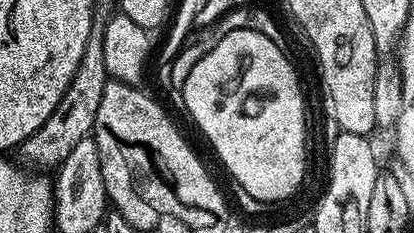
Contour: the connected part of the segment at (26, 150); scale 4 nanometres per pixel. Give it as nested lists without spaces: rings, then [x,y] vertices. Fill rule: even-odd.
[[[93,32],[86,44],[86,52],[82,52],[78,72],[74,72],[74,80],[70,80],[70,88],[66,88],[66,96],[58,100],[58,108],[54,108],[50,120],[46,120],[46,124],[42,124],[38,132],[34,132],[25,142],[20,143],[18,153],[25,158],[23,161],[29,167],[39,168],[44,172],[58,168],[64,163],[66,156],[70,156],[74,144],[78,144],[78,140],[89,137],[95,131],[98,104],[102,104],[102,91],[110,81],[106,60],[102,56],[103,43],[103,33]]]

